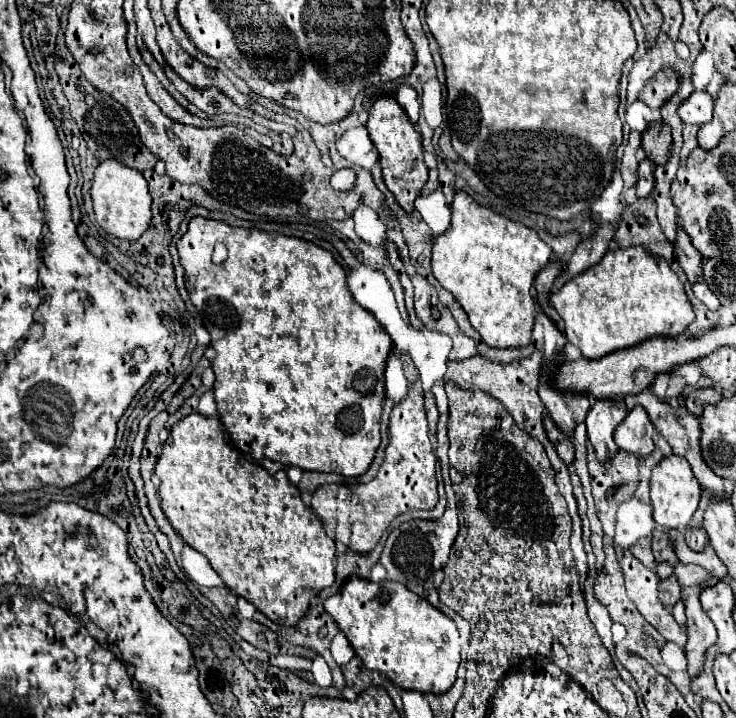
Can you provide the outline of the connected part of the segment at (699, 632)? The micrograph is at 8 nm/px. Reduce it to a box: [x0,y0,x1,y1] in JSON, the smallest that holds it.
[682,580,718,676]

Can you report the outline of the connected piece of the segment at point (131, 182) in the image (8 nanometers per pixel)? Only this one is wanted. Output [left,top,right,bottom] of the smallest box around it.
[90,160,152,240]

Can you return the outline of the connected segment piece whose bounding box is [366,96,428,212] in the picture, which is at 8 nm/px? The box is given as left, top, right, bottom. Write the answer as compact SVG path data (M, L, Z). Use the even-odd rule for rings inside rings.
M380 96L374 102L366 128L380 154L380 166L382 166L382 174L388 190L394 194L396 202L406 212L412 212L414 200L428 180L428 168L424 164L424 148L422 148L420 132L416 132L408 114L400 108L400 104L392 96Z

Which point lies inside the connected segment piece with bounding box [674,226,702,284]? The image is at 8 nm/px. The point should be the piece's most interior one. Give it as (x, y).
(690, 259)

